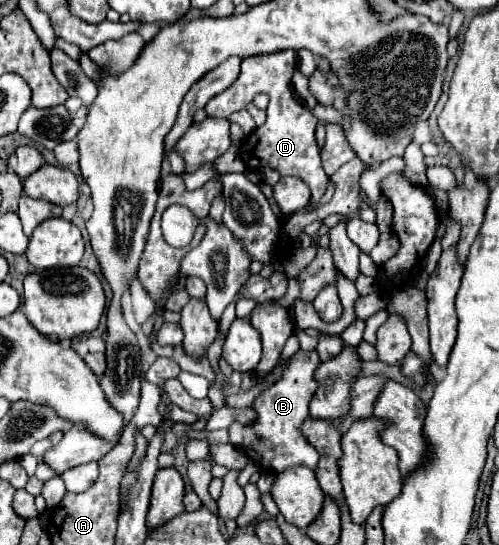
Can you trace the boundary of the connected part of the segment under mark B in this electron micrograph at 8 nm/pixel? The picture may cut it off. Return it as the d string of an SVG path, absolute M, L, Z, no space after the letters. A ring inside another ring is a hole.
M298 350L291 359L287 371L283 377L267 391L263 391L255 403L253 409L257 411L257 421L249 427L241 423L231 423L229 425L229 443L241 449L253 449L257 457L261 457L263 469L265 471L275 471L281 473L293 465L303 465L309 469L317 467L317 451L305 437L301 437L301 425L309 417L309 401L313 399L313 393L317 391L317 379L315 371L317 365L321 363L317 351Z

